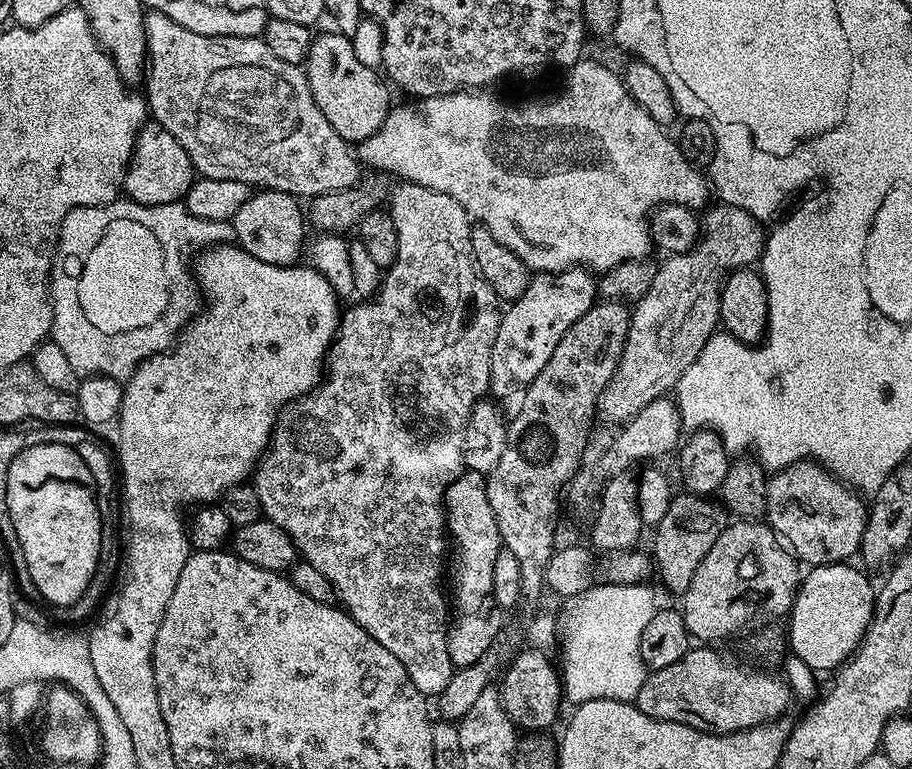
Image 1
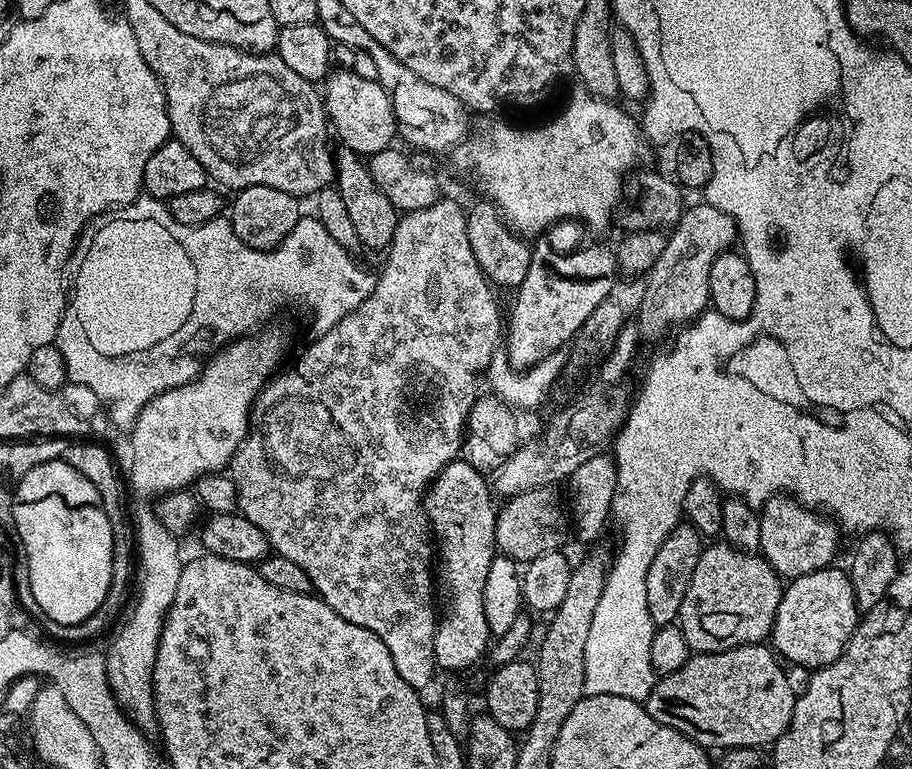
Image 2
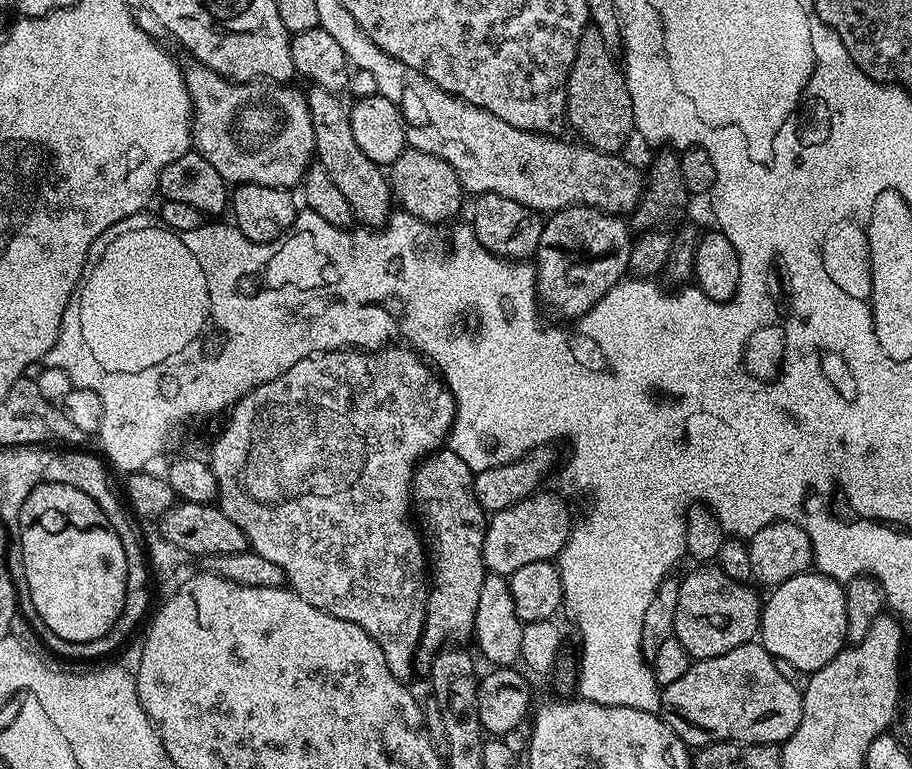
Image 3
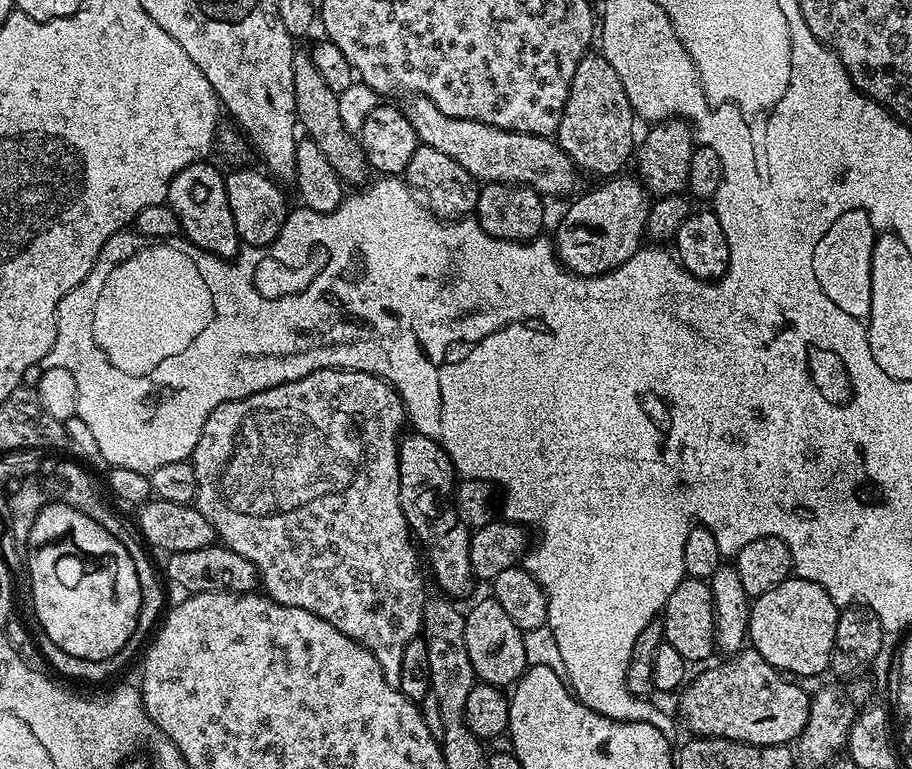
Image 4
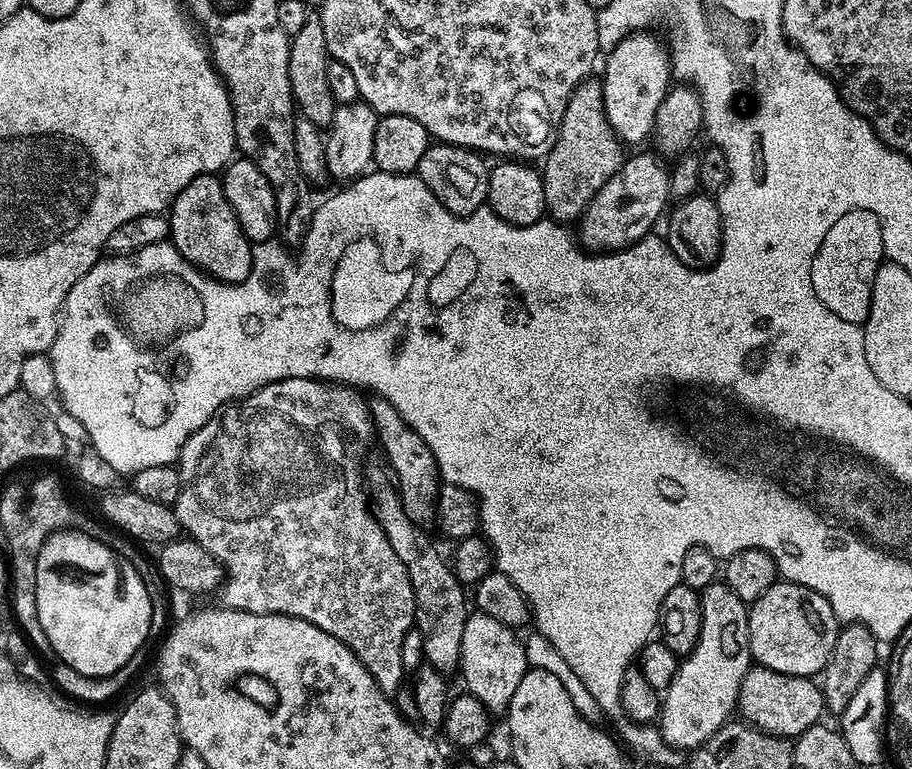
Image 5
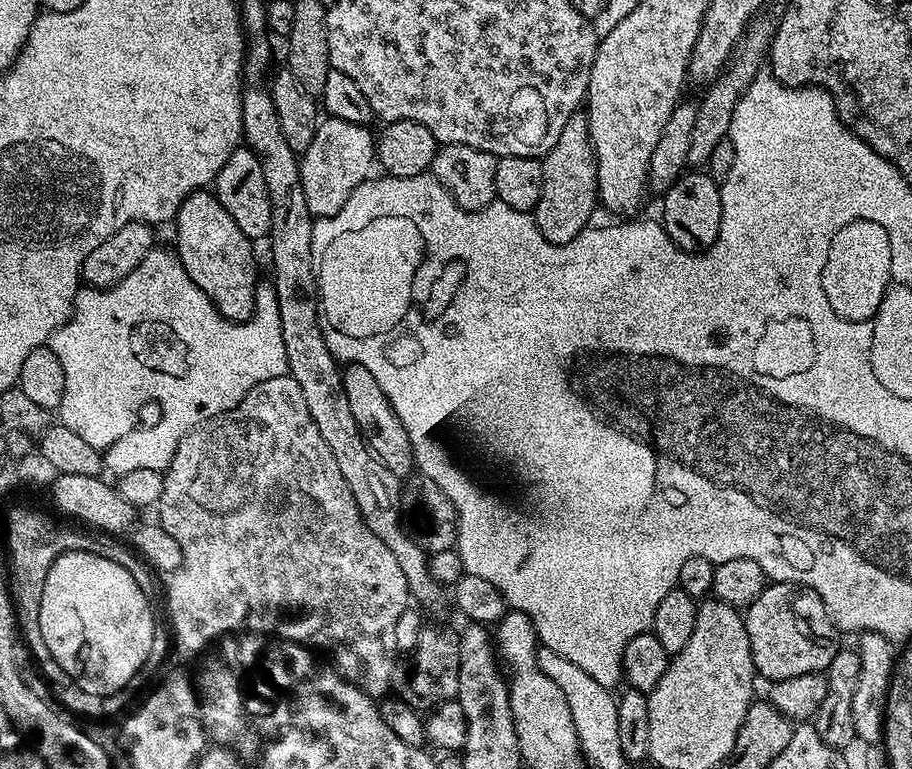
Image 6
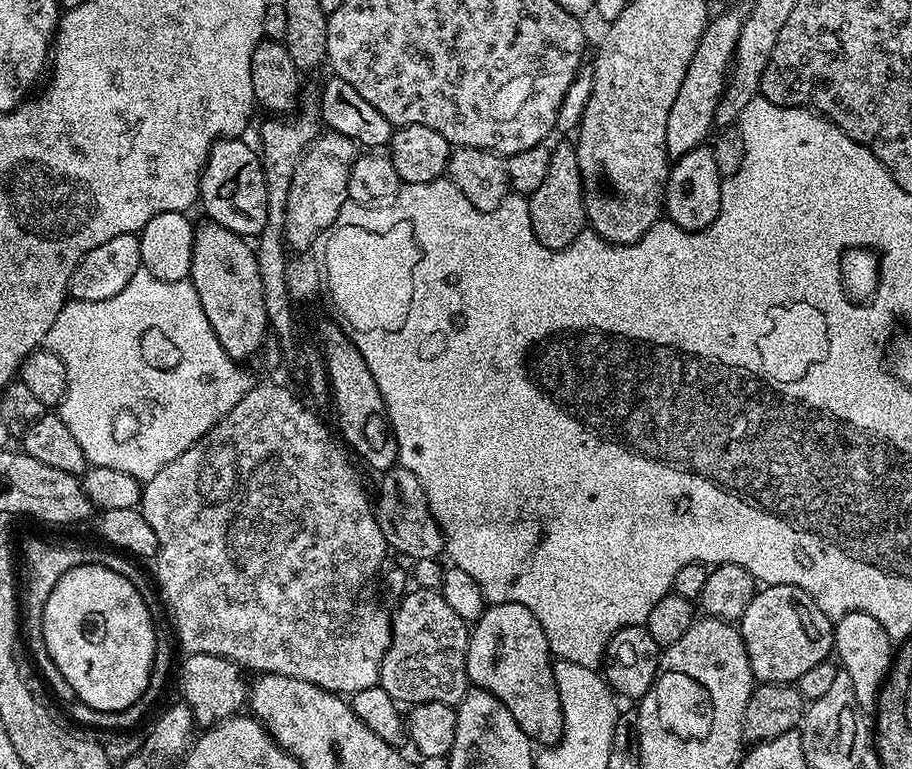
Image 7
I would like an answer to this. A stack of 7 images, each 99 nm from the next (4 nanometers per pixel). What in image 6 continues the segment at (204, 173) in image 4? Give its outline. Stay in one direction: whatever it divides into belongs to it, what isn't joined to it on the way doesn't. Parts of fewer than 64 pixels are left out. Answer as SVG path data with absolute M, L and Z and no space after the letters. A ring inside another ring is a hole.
M201 190L191 192L182 202L174 221L176 227L176 245L174 251L180 258L180 264L190 274L194 286L201 288L207 296L216 303L216 308L227 320L243 322L252 318L252 312L256 308L256 252L253 241L249 240L242 230L238 230L238 222L230 218L230 213L222 202L218 202L215 191Z

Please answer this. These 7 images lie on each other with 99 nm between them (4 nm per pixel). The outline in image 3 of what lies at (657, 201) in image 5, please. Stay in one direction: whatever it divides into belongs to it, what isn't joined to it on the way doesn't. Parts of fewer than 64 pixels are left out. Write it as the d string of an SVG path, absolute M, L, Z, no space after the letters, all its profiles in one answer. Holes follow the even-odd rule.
M577 206L551 213L544 220L544 233L534 257L539 303L568 316L564 318L589 312L619 280L625 279L633 239L629 221L611 212Z

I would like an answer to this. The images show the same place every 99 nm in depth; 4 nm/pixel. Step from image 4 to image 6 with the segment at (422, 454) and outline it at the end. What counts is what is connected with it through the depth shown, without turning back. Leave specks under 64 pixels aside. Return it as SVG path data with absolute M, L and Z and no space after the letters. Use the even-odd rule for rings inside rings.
M349 364L343 369L344 389L350 401L350 411L354 413L354 422L358 422L358 430L363 434L374 455L380 459L395 476L407 478L413 475L416 468L414 450L410 446L410 434L406 434L406 426L402 426L402 418L394 414L394 406L386 398L382 386L374 382L374 374L361 364Z

